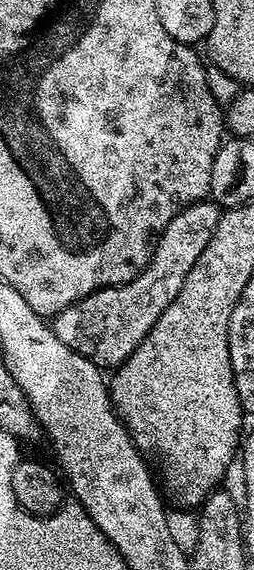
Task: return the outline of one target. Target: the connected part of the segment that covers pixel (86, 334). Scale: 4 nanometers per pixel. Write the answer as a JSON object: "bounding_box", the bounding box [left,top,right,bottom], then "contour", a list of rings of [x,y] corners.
{"bounding_box":[53,202,220,369],"contour":[[[199,202],[183,208],[162,231],[146,269],[126,284],[102,288],[77,300],[75,304],[69,304],[63,312],[53,317],[54,336],[98,368],[117,369],[134,353],[136,346],[140,346],[160,314],[168,310],[172,298],[180,294],[180,286],[184,286],[188,270],[196,266],[196,258],[204,254],[204,246],[208,246],[208,238],[212,238],[216,230],[219,215],[220,209],[213,202]]]}

